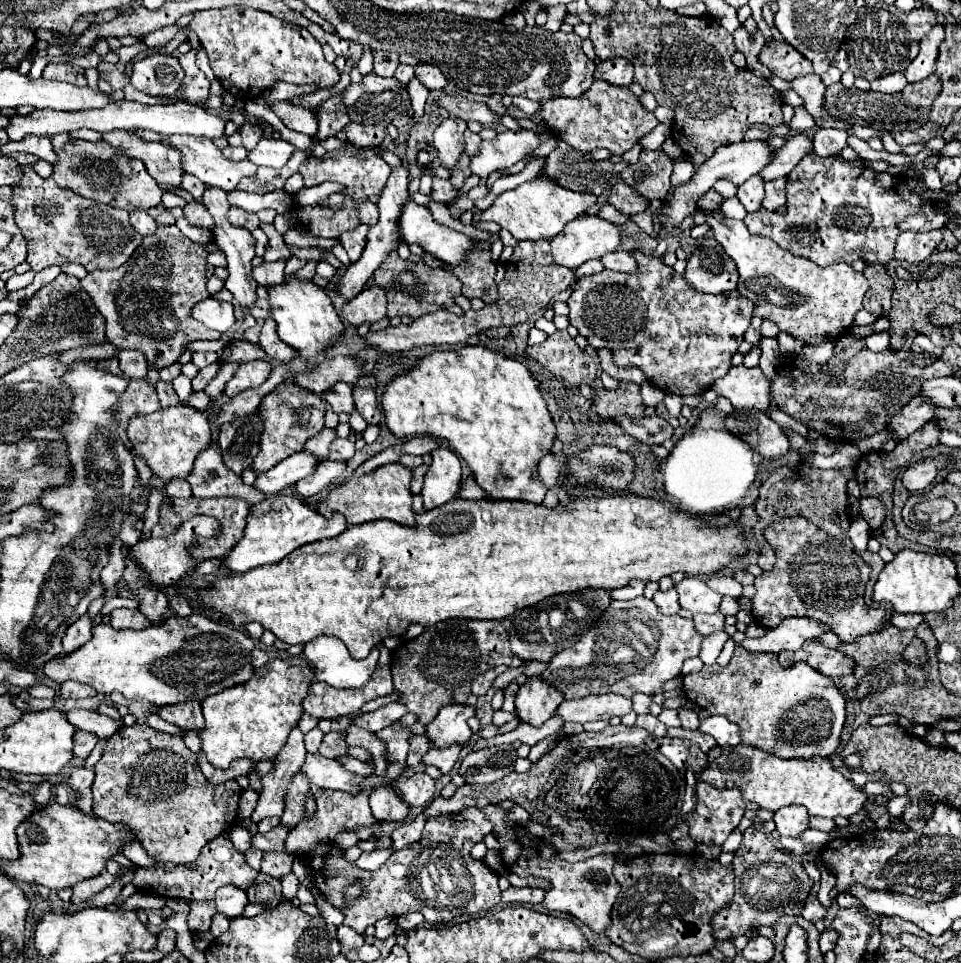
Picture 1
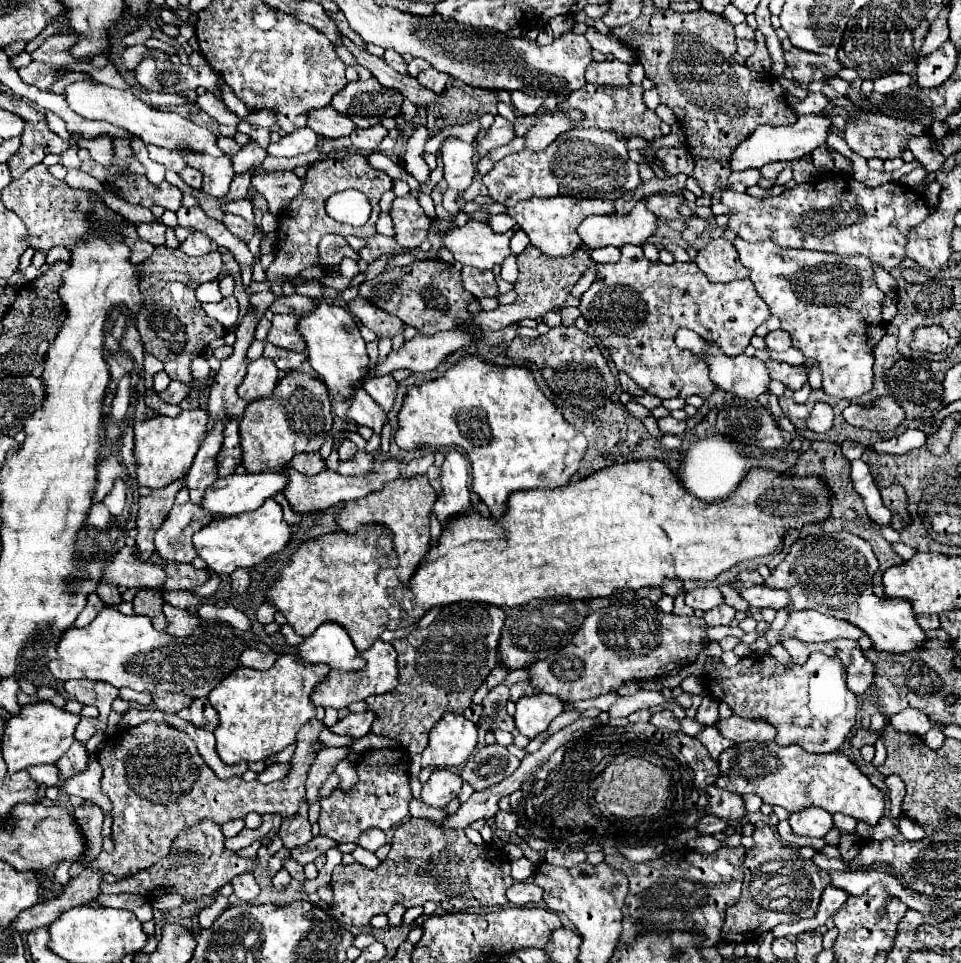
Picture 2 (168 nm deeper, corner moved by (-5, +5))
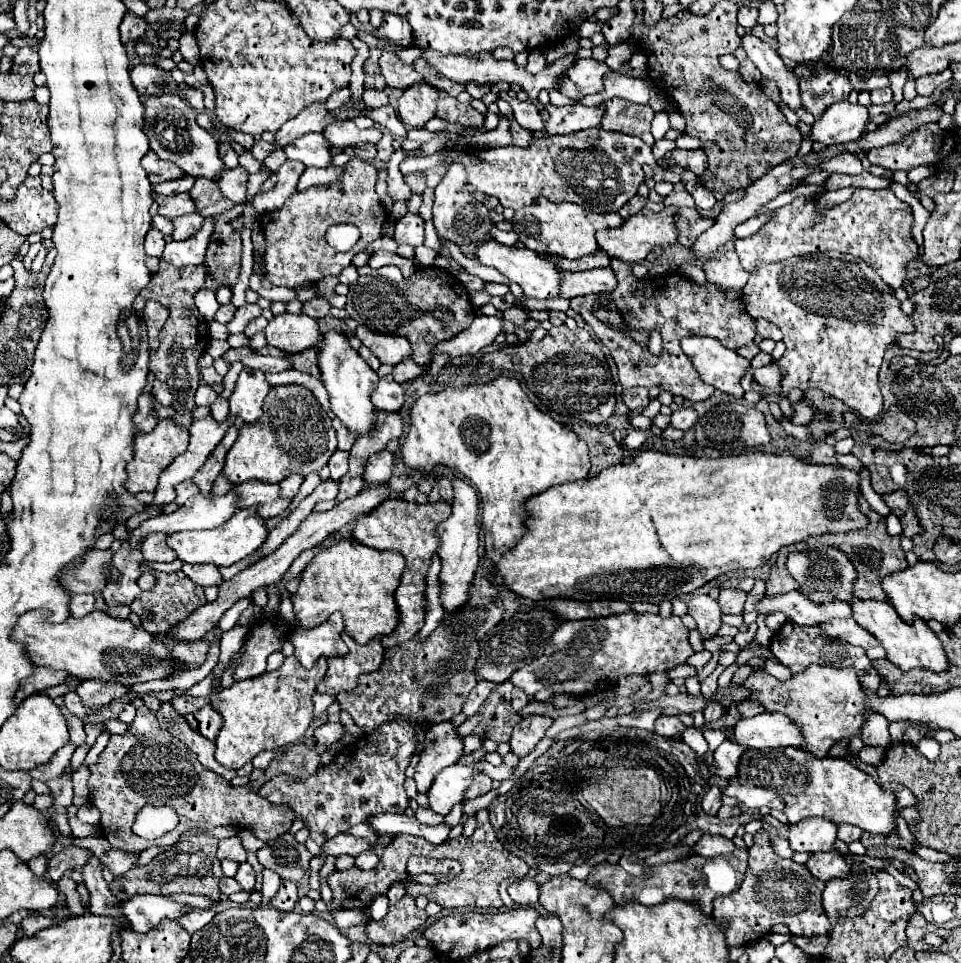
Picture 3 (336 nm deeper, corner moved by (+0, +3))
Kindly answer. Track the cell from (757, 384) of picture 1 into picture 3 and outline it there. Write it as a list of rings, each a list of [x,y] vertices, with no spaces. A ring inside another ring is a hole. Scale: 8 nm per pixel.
[[[691,335],[681,341],[683,353],[691,359],[693,367],[699,371],[701,379],[713,385],[719,391],[725,391],[733,397],[743,397],[739,385],[745,369],[751,365],[747,359],[739,357],[733,349],[727,349],[711,337]]]

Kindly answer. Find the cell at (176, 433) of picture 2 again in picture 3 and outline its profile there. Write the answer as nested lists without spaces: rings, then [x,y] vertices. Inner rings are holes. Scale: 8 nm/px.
[[[161,419],[151,433],[139,433],[133,441],[133,459],[127,465],[125,489],[133,495],[139,491],[155,491],[159,473],[187,449],[187,443],[189,443],[189,431],[177,427],[175,423],[171,423],[171,419]]]

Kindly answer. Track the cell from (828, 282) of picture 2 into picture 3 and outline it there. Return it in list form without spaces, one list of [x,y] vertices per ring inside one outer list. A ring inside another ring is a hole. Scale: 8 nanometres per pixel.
[[[827,251],[815,255],[803,255],[787,259],[783,263],[761,263],[743,289],[743,305],[753,319],[767,319],[783,331],[783,343],[787,345],[785,355],[777,361],[783,373],[783,391],[789,393],[793,387],[801,391],[823,389],[829,395],[845,401],[849,407],[859,411],[863,421],[875,421],[883,411],[883,399],[879,393],[879,367],[887,345],[895,345],[903,333],[913,333],[913,319],[901,311],[901,301],[893,289],[859,257]]]

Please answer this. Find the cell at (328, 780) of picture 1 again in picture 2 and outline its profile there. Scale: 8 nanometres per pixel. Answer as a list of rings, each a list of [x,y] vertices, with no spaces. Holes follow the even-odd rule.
[[[274,763],[274,765],[268,765],[268,769],[258,775],[258,781],[260,781],[260,783],[280,781],[280,779],[284,779],[284,777],[288,775],[290,769],[292,769],[290,763]]]

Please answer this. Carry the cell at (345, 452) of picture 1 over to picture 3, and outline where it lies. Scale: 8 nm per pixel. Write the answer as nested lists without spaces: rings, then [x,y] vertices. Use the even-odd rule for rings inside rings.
[[[335,451],[329,459],[329,469],[331,469],[331,479],[339,483],[339,479],[347,473],[347,459],[349,459],[349,453],[347,451]]]

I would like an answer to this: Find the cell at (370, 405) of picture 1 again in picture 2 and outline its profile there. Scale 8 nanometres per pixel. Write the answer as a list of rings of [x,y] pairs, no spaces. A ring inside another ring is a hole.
[[[384,375],[384,377],[376,377],[376,379],[368,379],[364,381],[364,391],[388,413],[392,407],[392,401],[396,397],[396,381],[392,375]]]

